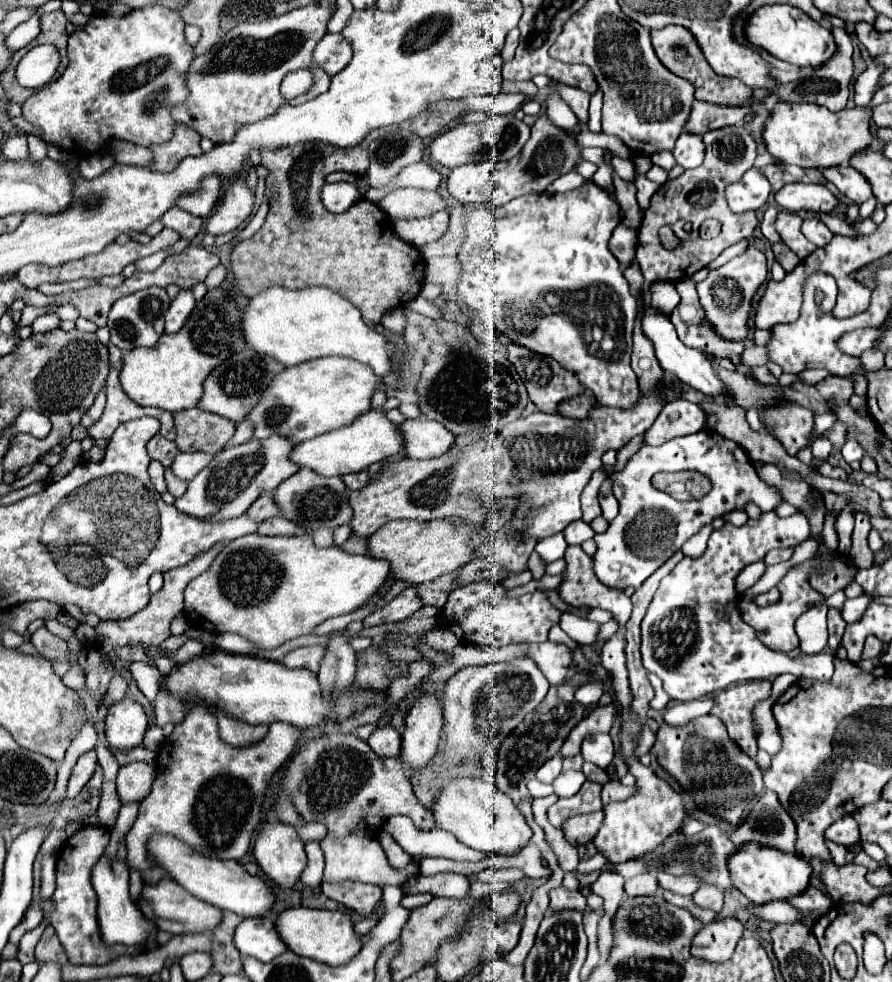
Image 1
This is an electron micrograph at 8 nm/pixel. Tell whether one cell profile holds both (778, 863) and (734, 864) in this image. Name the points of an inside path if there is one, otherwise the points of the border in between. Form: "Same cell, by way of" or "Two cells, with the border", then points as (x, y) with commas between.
Same cell, by way of (752, 865)

